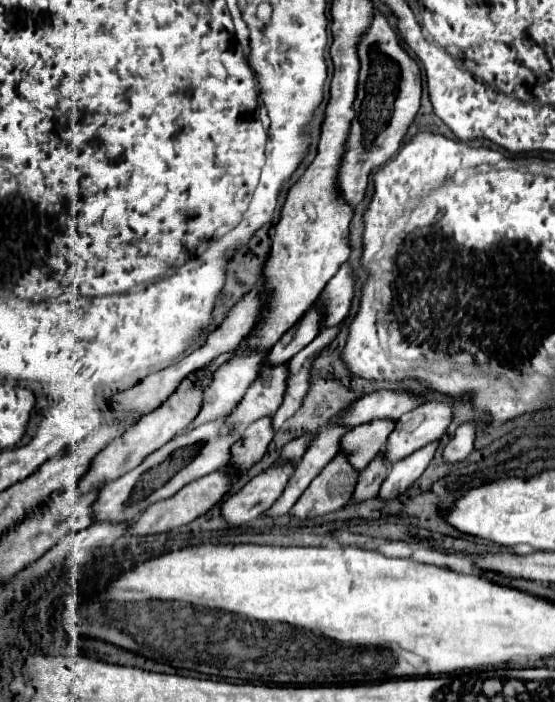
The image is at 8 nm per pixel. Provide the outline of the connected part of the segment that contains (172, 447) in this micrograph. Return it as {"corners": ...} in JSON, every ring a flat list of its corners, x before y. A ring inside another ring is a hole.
{"corners":[[215,419,191,431,189,435,173,437,165,447,151,453,139,467,125,473,123,477,107,483,101,489,101,499,93,503,93,521,107,521,107,523,129,523,137,519,149,505,169,499,187,483,209,475,223,465,229,463,229,447,239,439,239,433,227,431,225,419]]}

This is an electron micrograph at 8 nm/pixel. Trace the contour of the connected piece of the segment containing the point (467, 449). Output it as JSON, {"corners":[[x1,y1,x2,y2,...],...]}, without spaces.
{"corners":[[465,423,455,431,455,437,447,443,443,449,443,463,455,465,461,463,471,451,473,451,473,439,475,439,477,425,475,423]]}

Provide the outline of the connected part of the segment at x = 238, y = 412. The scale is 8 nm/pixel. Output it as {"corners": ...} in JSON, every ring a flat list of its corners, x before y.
{"corners":[[267,367,247,389,245,397,229,415,229,427,247,427,261,415,275,415,285,393,287,367]]}

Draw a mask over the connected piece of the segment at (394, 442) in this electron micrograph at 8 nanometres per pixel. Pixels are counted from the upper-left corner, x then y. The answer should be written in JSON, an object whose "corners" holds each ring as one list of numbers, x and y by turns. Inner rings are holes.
{"corners":[[429,401,395,421,395,429,383,449,389,465,409,457,413,451,437,441,451,423,455,403]]}

